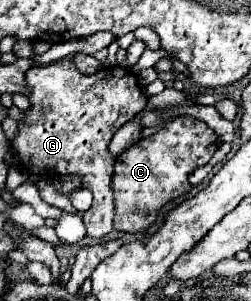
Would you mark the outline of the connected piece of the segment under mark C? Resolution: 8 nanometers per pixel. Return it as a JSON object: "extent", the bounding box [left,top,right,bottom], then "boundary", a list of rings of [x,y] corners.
{"extent":[112,116,218,232],"boundary":[[[178,116],[168,124],[162,124],[154,134],[144,136],[142,140],[138,140],[134,146],[130,146],[128,150],[124,150],[116,162],[114,162],[114,174],[112,174],[112,192],[114,192],[114,228],[122,230],[122,232],[144,232],[154,220],[158,210],[170,202],[172,198],[178,198],[182,194],[186,194],[192,186],[188,182],[188,174],[206,164],[212,154],[218,148],[218,136],[214,134],[214,130],[210,126],[206,126],[206,122],[202,120],[194,120],[192,116]]]}

